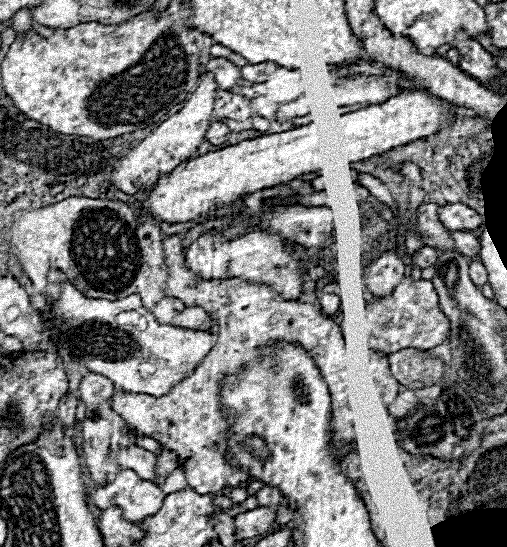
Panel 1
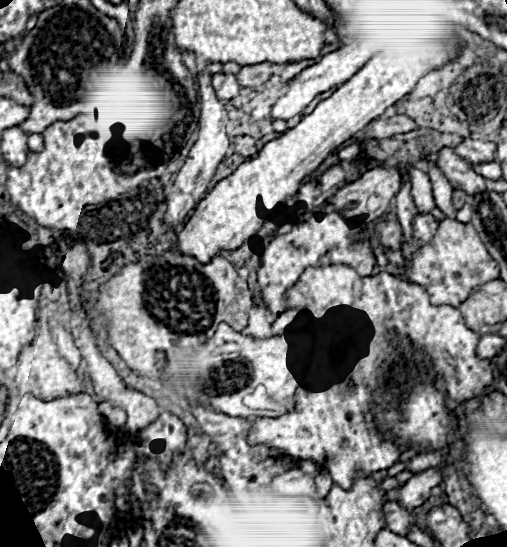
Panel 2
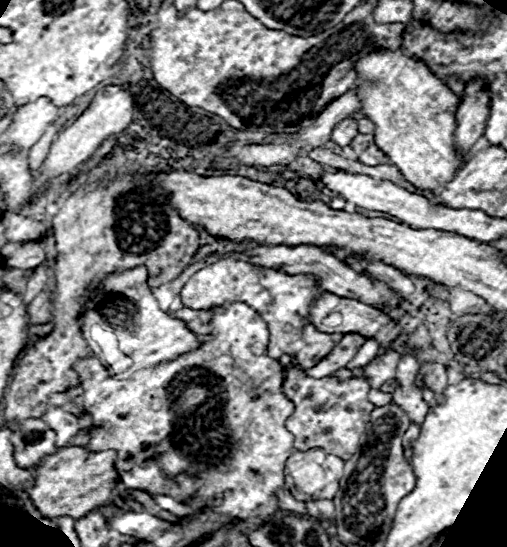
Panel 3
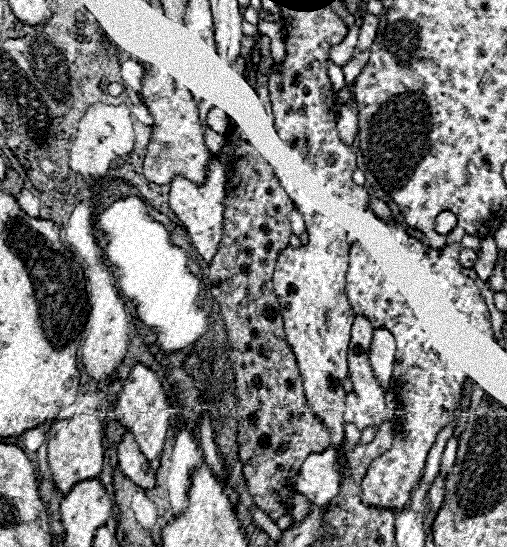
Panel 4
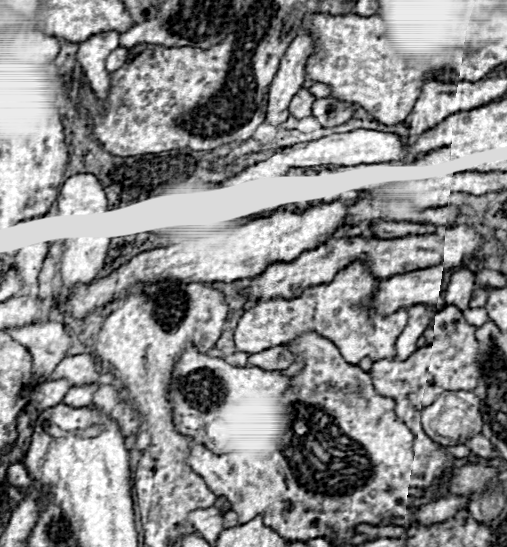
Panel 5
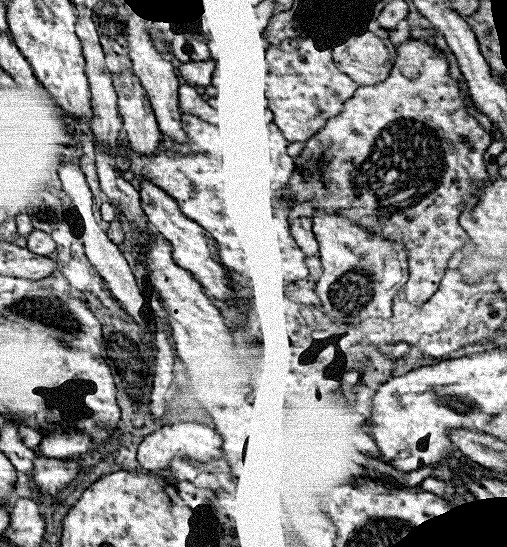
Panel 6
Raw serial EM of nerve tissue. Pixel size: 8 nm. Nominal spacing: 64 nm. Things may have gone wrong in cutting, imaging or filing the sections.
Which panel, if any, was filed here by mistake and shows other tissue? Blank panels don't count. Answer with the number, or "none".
4

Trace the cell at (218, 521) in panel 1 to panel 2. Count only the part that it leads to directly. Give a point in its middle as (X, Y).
(397, 520)

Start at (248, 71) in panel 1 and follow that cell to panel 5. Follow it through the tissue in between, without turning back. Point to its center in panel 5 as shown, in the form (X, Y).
(329, 113)

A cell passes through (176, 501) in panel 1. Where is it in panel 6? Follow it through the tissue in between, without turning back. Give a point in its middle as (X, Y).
(505, 223)

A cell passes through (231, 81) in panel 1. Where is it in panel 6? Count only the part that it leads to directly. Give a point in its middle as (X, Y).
(40, 242)

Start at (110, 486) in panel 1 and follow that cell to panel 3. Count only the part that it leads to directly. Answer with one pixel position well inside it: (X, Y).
(32, 439)

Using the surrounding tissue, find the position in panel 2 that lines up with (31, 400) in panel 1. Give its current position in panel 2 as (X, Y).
(162, 463)

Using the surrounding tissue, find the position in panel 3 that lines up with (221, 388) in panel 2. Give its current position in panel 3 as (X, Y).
(92, 301)

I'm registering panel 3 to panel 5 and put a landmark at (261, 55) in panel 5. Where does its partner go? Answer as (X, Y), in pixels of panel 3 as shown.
(338, 70)

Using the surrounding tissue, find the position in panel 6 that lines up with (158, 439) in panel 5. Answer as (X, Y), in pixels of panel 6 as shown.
(399, 339)

